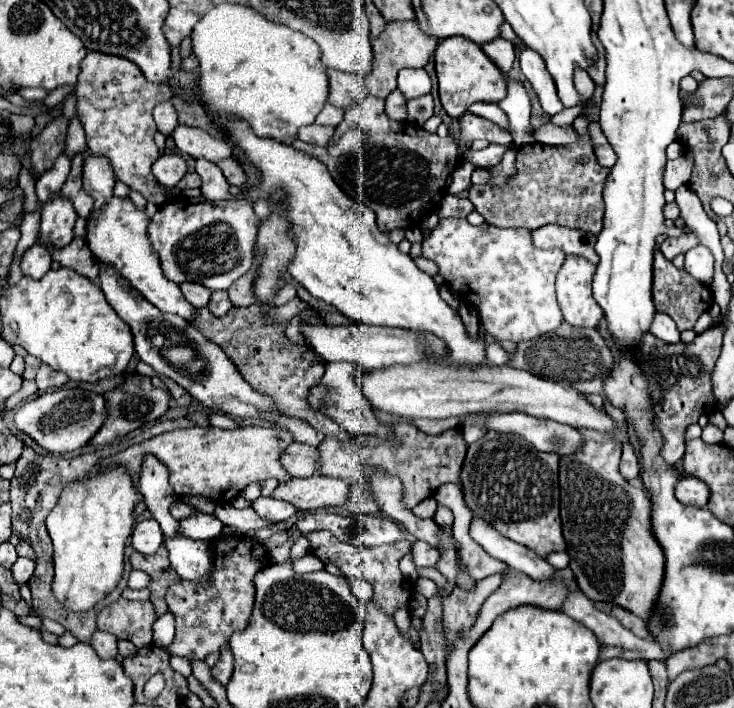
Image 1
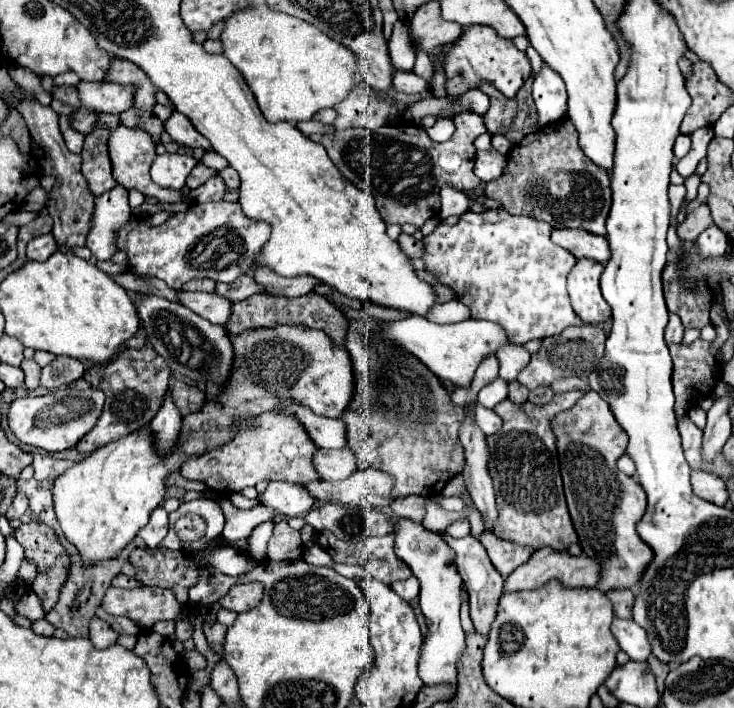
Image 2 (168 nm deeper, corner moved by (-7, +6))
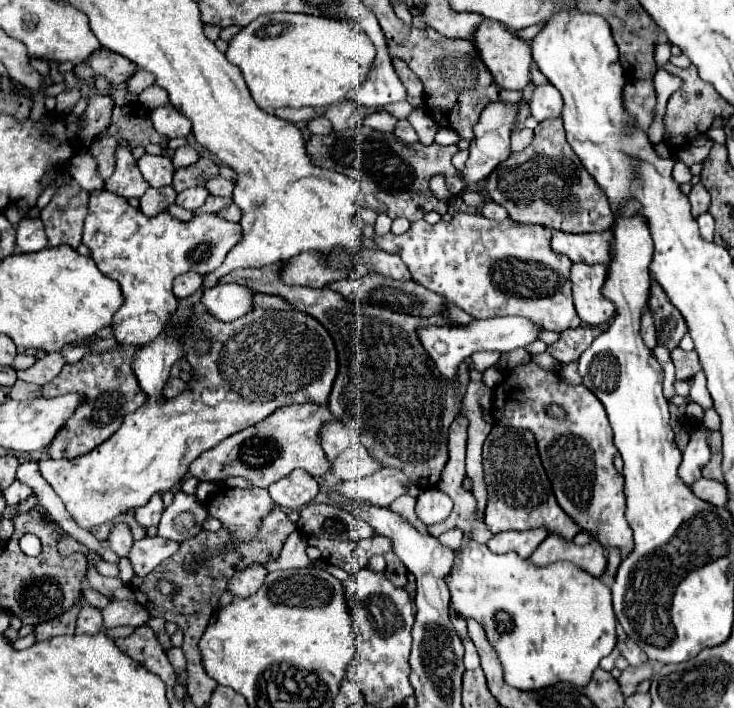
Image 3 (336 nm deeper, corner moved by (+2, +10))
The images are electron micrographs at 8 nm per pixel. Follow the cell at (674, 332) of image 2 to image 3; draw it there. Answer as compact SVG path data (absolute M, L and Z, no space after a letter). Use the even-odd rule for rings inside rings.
M648 310L642 314L640 334L642 334L642 340L646 342L646 346L652 350L656 346L656 328L654 328L654 318L652 318L652 314Z

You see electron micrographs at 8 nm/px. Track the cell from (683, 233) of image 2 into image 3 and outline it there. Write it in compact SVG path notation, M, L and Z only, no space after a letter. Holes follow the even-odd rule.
M696 182L696 184L694 184L694 188L692 188L692 192L690 192L688 198L690 198L690 204L692 204L692 214L694 214L694 216L706 212L708 206L710 206L710 194L708 194L708 190L702 186L702 182Z

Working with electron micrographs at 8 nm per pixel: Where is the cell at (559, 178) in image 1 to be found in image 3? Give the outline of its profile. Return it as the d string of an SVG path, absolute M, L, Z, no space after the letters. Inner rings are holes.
M562 118L540 122L532 144L518 154L510 154L506 162L494 168L486 180L486 194L504 206L512 220L524 224L542 224L568 234L604 232L614 224L614 214L604 192L566 142Z

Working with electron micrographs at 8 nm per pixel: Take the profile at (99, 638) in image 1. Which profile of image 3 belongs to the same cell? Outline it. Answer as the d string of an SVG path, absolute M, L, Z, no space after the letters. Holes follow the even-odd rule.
M84 604L78 622L76 622L76 634L96 634L102 628L102 612L90 604Z

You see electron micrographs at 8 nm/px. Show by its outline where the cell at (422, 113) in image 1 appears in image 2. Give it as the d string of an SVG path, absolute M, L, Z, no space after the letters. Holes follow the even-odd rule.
M419 50L419 54L417 54L417 60L415 60L415 68L413 68L413 72L415 72L417 76L421 76L423 80L427 80L427 82L433 78L433 64L431 64L429 56L427 56L425 52L421 52L421 50Z

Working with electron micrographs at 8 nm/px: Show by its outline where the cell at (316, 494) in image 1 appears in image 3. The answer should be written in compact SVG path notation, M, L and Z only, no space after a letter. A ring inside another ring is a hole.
M386 466L378 474L338 484L336 492L344 494L348 498L354 498L354 500L362 500L362 502L370 502L374 506L388 508L398 496L410 494L410 496L418 498L424 492L424 488L420 488L416 482L410 482L406 478L406 474L402 474L400 470Z

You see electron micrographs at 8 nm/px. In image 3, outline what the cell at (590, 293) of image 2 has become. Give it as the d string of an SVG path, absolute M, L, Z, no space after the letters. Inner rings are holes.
M578 262L572 266L570 282L574 292L574 306L580 320L588 326L600 326L614 318L614 302L610 302L602 294L606 274L608 274L606 264L590 266Z

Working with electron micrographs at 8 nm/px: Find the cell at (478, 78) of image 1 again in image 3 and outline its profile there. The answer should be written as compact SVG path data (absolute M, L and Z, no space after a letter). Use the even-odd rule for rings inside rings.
M484 20L478 26L478 30L476 30L472 40L474 40L484 64L488 66L488 70L494 76L494 80L502 88L524 90L532 82L530 66L532 66L534 60L532 60L532 50L530 50L530 42L528 40L522 40L516 34L510 34L510 30L506 30L506 26L502 26L500 22L490 22L490 20Z

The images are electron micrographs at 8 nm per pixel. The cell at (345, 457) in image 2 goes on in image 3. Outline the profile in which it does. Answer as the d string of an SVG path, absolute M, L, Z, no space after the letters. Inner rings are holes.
M354 446L350 450L346 450L342 456L336 458L336 462L332 462L332 474L336 474L342 480L356 480L356 478L366 478L374 472L378 472L382 468L382 464L372 458L366 448L362 446Z

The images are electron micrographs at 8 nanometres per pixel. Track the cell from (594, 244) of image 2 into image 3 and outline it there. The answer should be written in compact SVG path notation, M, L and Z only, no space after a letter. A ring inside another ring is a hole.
M612 230L594 232L594 234L566 234L554 232L552 248L558 254L568 256L572 262L588 262L588 264L608 264L612 242Z

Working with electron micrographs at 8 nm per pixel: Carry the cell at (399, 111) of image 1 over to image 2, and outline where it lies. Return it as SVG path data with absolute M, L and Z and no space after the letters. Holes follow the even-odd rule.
M397 70L393 76L393 88L395 92L403 92L403 94L421 94L427 90L427 82L413 72Z

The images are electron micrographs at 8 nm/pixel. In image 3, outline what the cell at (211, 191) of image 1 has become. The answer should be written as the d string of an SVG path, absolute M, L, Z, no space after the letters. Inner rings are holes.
M198 186L198 188L188 188L188 190L180 192L176 196L174 204L180 208L186 208L186 210L198 210L206 198L208 198L208 192L202 186Z

